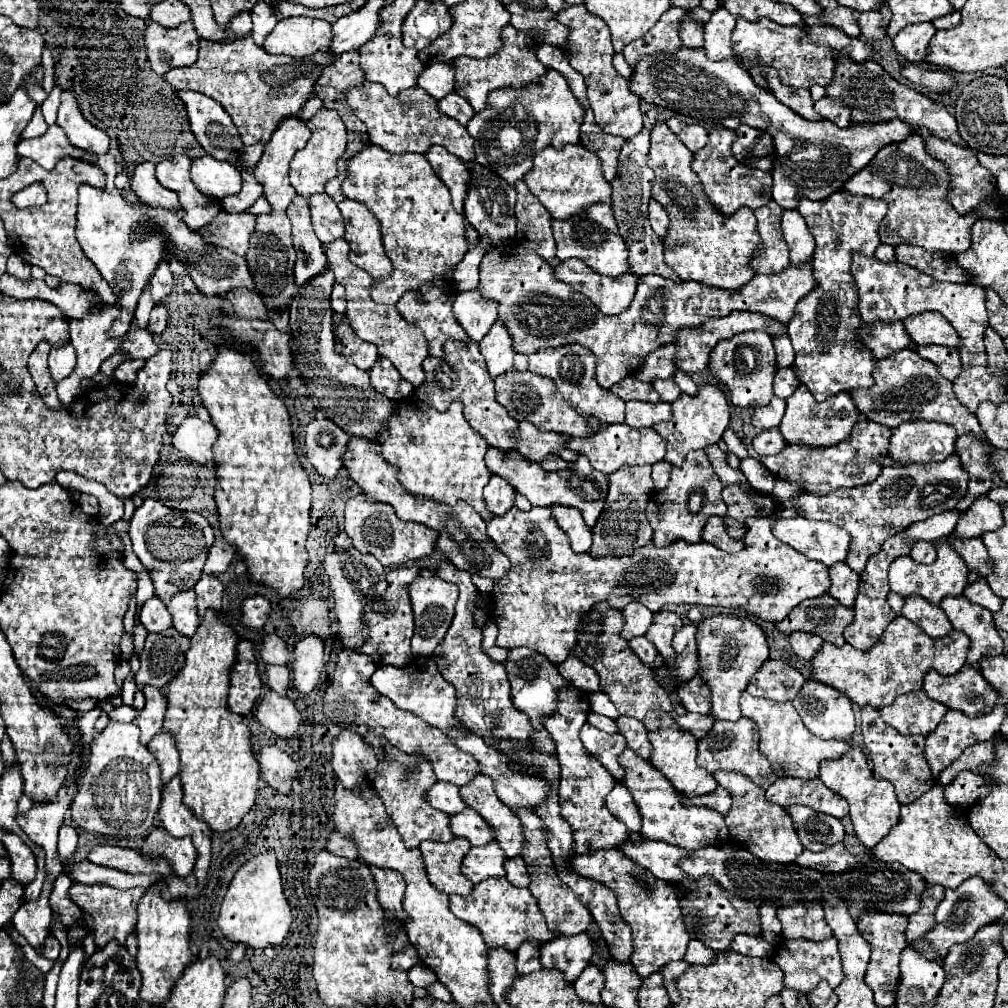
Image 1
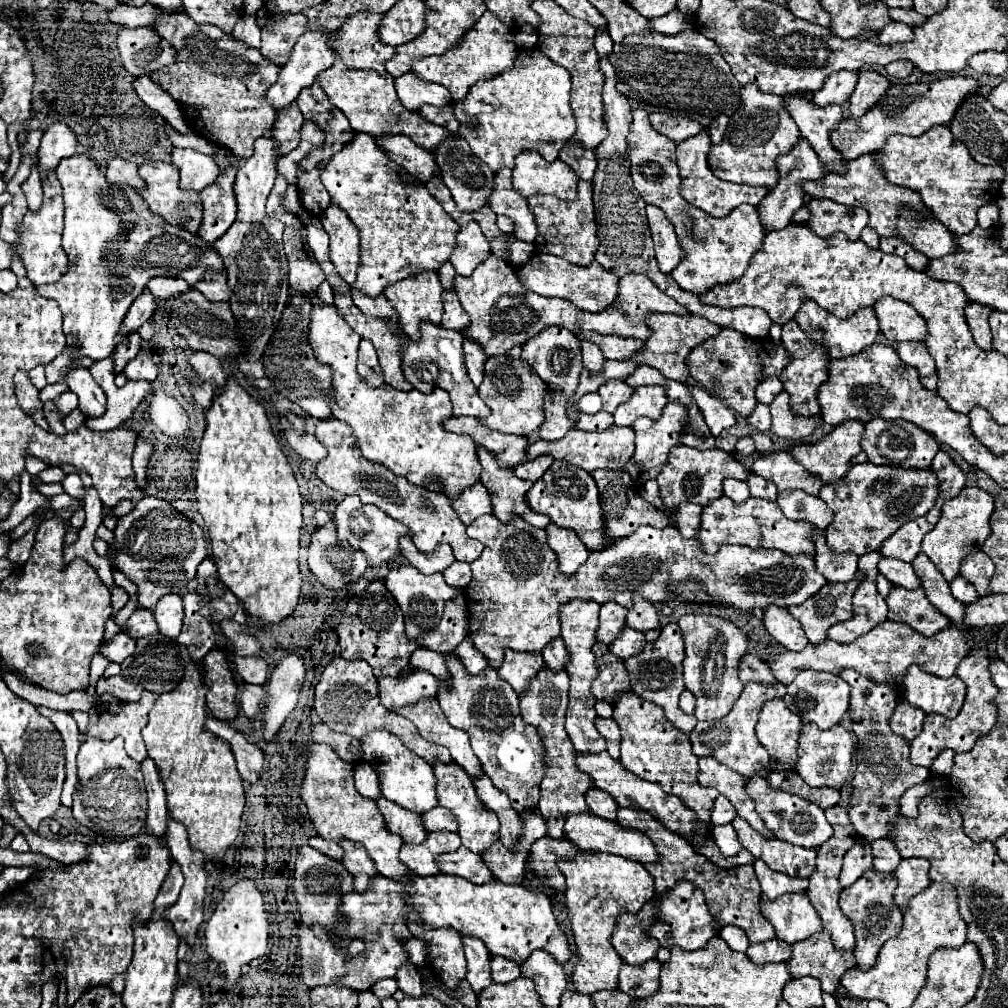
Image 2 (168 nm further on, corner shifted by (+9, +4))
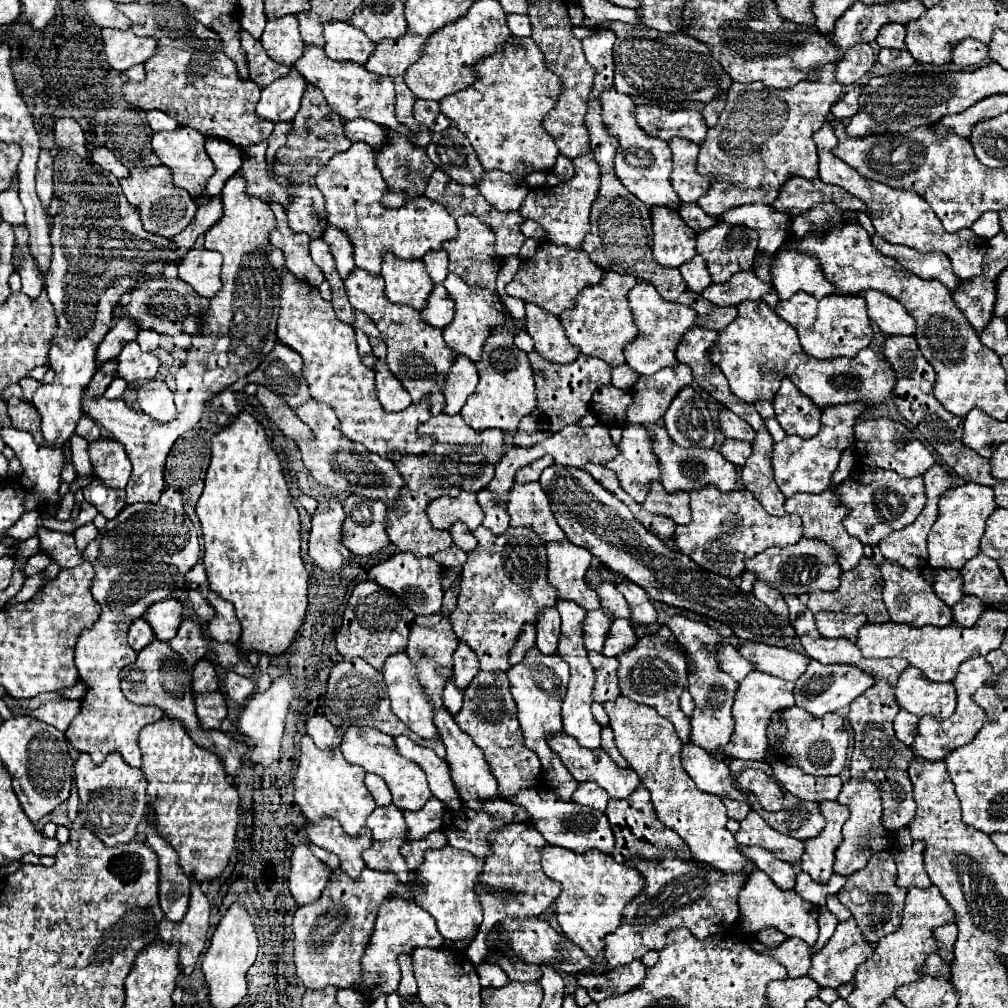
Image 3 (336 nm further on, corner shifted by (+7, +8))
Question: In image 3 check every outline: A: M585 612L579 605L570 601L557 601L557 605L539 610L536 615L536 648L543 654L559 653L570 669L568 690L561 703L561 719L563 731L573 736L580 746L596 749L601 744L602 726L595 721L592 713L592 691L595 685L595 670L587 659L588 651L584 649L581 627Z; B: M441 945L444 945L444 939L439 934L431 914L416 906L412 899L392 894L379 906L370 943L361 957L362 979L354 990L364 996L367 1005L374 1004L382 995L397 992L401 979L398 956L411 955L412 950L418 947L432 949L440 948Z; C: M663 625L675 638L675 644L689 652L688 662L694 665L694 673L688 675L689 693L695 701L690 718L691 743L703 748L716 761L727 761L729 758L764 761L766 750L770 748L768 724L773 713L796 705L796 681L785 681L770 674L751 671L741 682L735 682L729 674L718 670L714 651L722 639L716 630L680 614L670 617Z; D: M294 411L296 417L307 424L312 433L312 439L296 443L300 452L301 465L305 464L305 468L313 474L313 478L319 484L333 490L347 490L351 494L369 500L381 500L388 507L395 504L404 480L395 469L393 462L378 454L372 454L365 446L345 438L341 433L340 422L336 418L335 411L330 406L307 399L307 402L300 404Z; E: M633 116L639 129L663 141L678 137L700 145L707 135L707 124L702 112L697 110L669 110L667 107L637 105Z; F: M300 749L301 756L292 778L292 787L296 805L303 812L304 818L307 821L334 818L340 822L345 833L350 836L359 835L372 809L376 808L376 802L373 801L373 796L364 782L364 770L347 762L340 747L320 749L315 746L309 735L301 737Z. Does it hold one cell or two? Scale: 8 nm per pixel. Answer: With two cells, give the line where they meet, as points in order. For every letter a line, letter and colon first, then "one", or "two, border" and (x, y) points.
A: two, border (556, 606), (559, 614), (557, 652)
B: one
C: two, border (738, 683), (731, 706), (733, 719), (732, 733), (729, 741), (721, 749), (727, 759)
D: one
E: one
F: one

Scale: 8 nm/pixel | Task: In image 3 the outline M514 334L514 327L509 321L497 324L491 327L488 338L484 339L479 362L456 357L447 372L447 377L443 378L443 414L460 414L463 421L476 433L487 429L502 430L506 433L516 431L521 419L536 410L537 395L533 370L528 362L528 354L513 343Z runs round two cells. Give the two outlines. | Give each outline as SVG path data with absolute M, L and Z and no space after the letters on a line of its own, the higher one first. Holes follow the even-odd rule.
M505 321L491 327L488 338L484 339L481 359L475 363L479 383L460 411L463 421L476 433L487 429L514 432L521 419L536 410L533 370L528 362L528 354L513 343L514 334L514 327Z
M456 357L450 366L447 377L444 377L441 392L444 396L444 408L442 413L454 416L460 414L467 398L473 394L479 383L475 363L468 358Z

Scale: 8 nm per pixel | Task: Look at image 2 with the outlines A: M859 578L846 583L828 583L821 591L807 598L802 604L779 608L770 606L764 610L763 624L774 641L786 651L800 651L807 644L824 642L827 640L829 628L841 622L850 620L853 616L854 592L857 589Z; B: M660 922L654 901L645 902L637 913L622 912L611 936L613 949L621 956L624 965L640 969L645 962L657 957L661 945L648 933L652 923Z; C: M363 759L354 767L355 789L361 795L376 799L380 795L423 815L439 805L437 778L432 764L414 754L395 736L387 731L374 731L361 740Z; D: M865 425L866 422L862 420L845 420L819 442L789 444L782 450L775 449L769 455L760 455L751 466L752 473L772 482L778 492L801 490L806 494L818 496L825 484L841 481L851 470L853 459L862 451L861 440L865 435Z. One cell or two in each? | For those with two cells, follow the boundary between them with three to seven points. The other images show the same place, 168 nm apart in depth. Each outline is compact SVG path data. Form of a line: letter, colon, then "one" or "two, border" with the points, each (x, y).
A: two, border (785, 609), (800, 623), (809, 643)
B: one
C: two, border (362, 761), (366, 761), (377, 774), (382, 794)
D: two, border (788, 447), (790, 455), (805, 470), (812, 473), (824, 484)

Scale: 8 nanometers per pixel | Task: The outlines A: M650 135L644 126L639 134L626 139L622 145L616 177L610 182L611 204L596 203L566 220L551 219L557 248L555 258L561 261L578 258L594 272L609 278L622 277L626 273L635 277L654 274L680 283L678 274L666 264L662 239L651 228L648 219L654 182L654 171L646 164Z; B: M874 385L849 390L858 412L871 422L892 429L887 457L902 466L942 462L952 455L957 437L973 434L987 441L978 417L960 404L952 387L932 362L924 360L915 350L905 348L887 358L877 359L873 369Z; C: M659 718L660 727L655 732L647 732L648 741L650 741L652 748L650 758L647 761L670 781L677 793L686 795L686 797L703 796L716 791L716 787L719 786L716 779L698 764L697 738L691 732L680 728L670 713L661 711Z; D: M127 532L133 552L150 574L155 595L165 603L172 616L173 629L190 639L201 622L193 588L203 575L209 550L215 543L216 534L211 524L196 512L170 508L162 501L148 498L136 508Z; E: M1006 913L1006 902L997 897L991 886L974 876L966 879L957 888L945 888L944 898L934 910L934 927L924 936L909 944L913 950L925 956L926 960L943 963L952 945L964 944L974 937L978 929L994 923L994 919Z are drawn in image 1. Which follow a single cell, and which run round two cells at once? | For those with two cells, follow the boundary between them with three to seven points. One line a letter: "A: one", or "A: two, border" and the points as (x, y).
A: two, border (611, 204), (610, 209), (615, 220), (617, 233), (627, 248), (626, 260), (630, 272)
B: two, border (892, 429), (906, 420), (925, 419), (949, 425), (957, 436)
C: one
D: two, border (192, 589), (177, 592), (165, 603)
E: one

